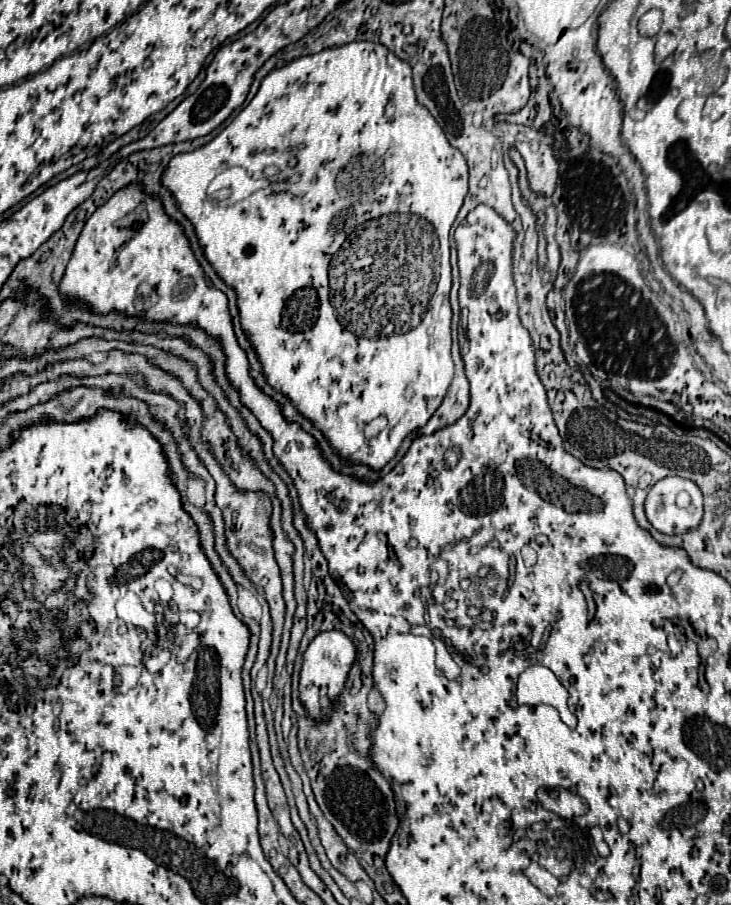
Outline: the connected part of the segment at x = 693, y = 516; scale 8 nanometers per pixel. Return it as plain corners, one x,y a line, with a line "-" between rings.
679,476
663,478
649,490
645,500
645,514
655,530
669,536
695,530
703,518
703,494
691,480
685,480

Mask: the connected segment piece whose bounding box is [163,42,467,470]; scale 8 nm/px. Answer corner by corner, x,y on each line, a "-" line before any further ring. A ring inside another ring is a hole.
351,42
351,44
343,44
343,46
335,46
335,48
327,48
327,50
321,50
321,52
317,52
317,54
309,54
309,56
301,56
301,58
297,58
297,60
293,60
293,62
289,62
289,64
285,64
285,66
281,66
281,68
275,68
271,74
267,74
265,78
263,78
263,82
261,82
261,86
259,86
259,92
255,94
255,98
237,114
237,118
229,124
229,126
225,126
221,132
219,132
219,136
215,136
209,144
205,144
205,146
201,146
201,148
197,148
197,150
193,150
193,152
187,152
187,154
177,154
177,156
173,156
171,158
171,164
167,164
167,172
163,172
163,186
173,194
173,198
175,198
175,204
177,204
177,208
187,216
187,220
193,224
193,228
197,226
197,238
199,238
199,244
201,244
201,248
205,248
205,258
209,260
209,264
215,268
215,272
217,272
217,276
227,284
227,286
231,286
233,290
235,290
235,294
237,294
237,308
239,308
239,316
241,316
241,328
243,328
243,332
247,334
247,338
249,338
249,342
251,342
251,346
253,346
253,350
255,350
255,354
257,354
257,358
259,358
259,362
261,362
261,370
263,370
263,376
265,376
265,380
267,380
267,384
271,386
271,388
275,388
277,392
281,392
281,394
285,394
291,402
293,402
293,406
327,438
327,442
333,446
333,450
347,462
347,464
365,464
365,466
369,466
369,468
373,468
373,470
381,470
395,454
397,454
397,448
401,446
401,442
413,432
413,430
419,430
419,428
423,428
425,424
427,424
427,420
435,414
435,410
441,406
441,402
443,402
443,398
445,398
445,394
447,394
447,388
449,388
449,384
451,384
451,380
453,380
453,360
451,360
451,321
452,321
452,308
449,306
449,290
452,287
452,268
449,266
449,230
451,230
451,226
453,226
453,222
455,222
455,218
457,218
457,212
459,212
459,208
463,206
463,198
465,198
465,194
467,194
467,162
465,162
465,158
463,158
463,154
457,150
457,148
453,148
449,142
447,142
447,138
443,136
443,130
439,128
439,124
435,122
435,118
427,112
427,108
423,108
419,102
417,102
417,96
415,96
415,90
413,90
413,80
411,80
411,66
405,62
405,60
401,60
401,58
397,58
389,48
385,48
383,44
375,44
375,42
-
271,164
285,164
295,176
293,178
301,178
299,182
295,182
295,184
287,184
287,182
281,182
279,186
271,186
271,188
263,188
263,190
259,190
259,194
257,194
257,202
255,202
255,192
249,196
249,200
245,198
243,202
239,202
239,204
235,204
235,206
227,206
227,208
223,208
223,206
213,206
209,200
207,200
207,194
205,194
205,190
207,190
207,186
211,184
211,180
217,176
217,174
221,174
223,170
227,170
227,168
231,168
231,166
245,166
245,170
249,172
249,176
253,176
253,178
261,178
261,174
263,174
263,170
267,168
267,166
271,166
-
395,212
411,212
411,214
415,214
415,216
423,216
427,222
431,222
433,224
433,228
435,228
435,234
439,236
439,280
435,280
435,292
431,292
431,304
427,304
427,312
423,312
423,320
419,320
419,324
415,324
415,328
411,328
411,332
395,332
395,336
375,336
375,284
377,284
377,270
395,270
395,262
397,260
401,260
401,252
405,252
405,250
413,250
413,218
409,218
411,214
407,214
407,216
403,216
403,214
395,214
-
331,256
367,256
367,260
375,260
375,284
365,284
365,294
363,296
347,296
347,306
339,306
339,318
335,316
335,308
331,308
331,302
329,302
329,288
327,288
327,268
329,268
329,264
331,264
-
407,386
413,386
415,388
415,398
411,398
411,400
407,400
405,396
403,396
403,388
407,388
-
377,416
387,416
387,420
389,420
389,426
379,434
379,436
375,436
375,438
365,438
365,434
363,434
363,430
365,430
365,424
369,422
369,420
373,420
373,418
377,418

